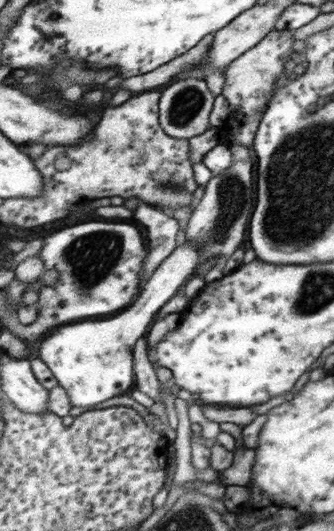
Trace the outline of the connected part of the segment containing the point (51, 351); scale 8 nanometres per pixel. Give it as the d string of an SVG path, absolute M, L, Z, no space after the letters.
M186 240L174 249L168 259L162 261L162 265L146 281L138 299L126 311L119 312L112 319L54 327L53 331L46 333L40 343L38 357L50 366L59 385L70 395L73 406L90 409L106 399L124 396L136 388L134 353L137 341L146 336L158 311L180 292L180 287L191 279L194 269L203 259L200 245Z

